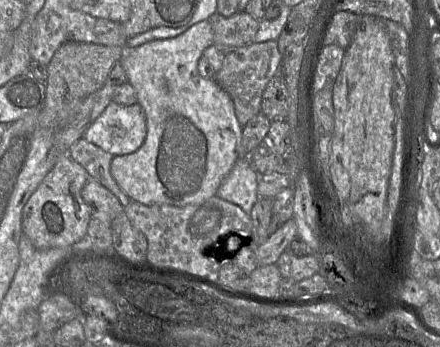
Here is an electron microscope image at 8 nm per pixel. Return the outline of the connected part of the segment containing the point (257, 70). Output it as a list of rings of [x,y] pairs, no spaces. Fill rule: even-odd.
[[[269,40],[243,47],[219,49],[224,52],[224,60],[214,80],[232,98],[236,117],[243,127],[261,112],[263,91],[271,78],[280,71],[281,54],[278,44],[275,40]]]

